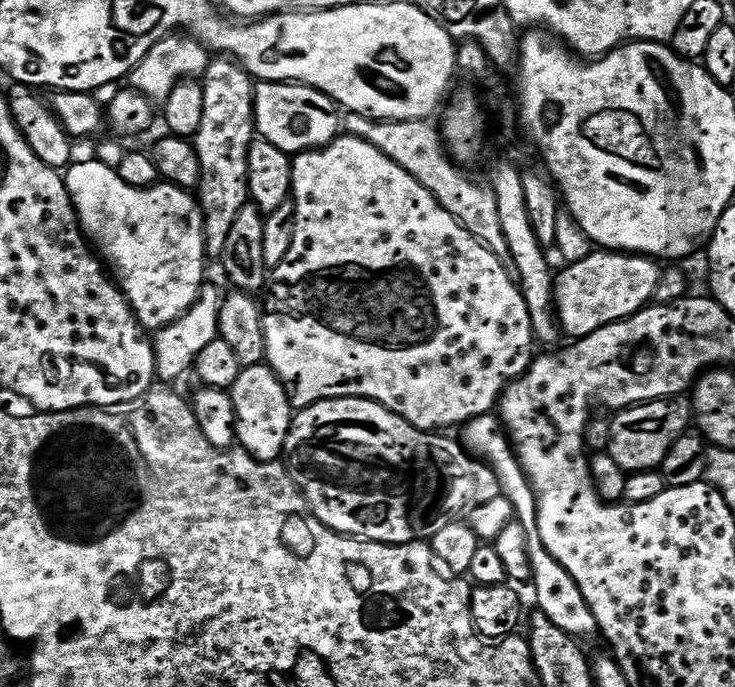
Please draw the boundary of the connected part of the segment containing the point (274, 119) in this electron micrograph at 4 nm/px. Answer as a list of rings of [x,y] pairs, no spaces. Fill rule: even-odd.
[[[282,80],[259,81],[254,94],[254,114],[259,139],[289,154],[324,148],[342,132],[342,112],[336,101],[309,84]]]

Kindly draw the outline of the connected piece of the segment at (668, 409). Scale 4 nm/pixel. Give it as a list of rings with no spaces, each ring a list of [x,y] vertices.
[[[684,398],[651,400],[645,404],[636,404],[632,408],[617,411],[611,417],[612,429],[608,455],[612,456],[614,462],[618,462],[618,466],[622,466],[629,474],[659,469],[670,446],[674,446],[677,438],[683,432],[689,431],[693,423],[694,408],[689,401],[688,404],[686,401],[687,399]]]

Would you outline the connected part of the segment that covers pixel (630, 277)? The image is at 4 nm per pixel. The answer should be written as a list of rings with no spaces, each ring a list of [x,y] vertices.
[[[594,250],[590,258],[582,258],[578,262],[559,269],[556,276],[556,316],[565,337],[579,338],[594,334],[594,330],[602,330],[602,326],[610,326],[619,320],[627,320],[642,308],[653,303],[656,287],[660,281],[661,265],[655,259],[637,256],[626,252],[610,252]]]

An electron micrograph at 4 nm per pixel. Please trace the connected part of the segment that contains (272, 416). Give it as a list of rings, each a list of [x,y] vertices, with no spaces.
[[[267,363],[241,368],[230,389],[236,415],[236,439],[239,447],[264,464],[279,461],[284,454],[286,438],[292,429],[294,409],[284,384]]]

